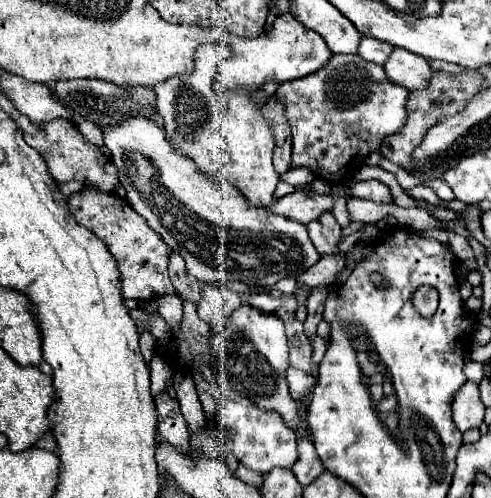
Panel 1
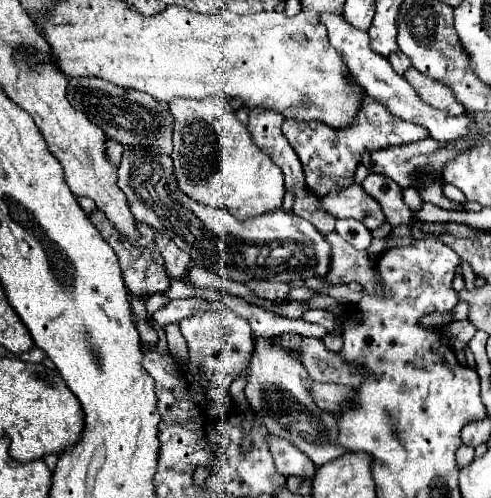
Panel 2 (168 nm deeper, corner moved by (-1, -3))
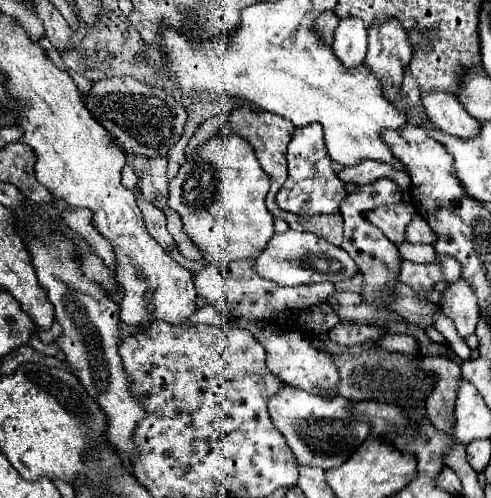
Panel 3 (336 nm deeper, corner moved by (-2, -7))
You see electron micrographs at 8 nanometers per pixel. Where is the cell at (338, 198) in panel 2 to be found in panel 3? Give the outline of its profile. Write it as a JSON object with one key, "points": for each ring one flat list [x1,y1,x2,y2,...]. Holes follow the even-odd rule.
{"points":[[391,205,391,207,377,207,375,211,367,213,367,219,377,225,385,237,393,243,405,241,405,227,413,219,415,209,409,205]]}

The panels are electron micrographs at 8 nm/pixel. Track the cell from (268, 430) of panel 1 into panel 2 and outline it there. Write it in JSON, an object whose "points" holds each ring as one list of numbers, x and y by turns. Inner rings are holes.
{"points":[[268,435,266,441,268,441,268,449,274,457,276,471,280,475,284,475,284,477,300,475,300,477,308,477,308,479,314,477,314,471,316,471,314,463,310,463,310,459,306,459,306,455,302,455,302,451,298,451,292,443,286,443,286,439,278,439,272,435]]}

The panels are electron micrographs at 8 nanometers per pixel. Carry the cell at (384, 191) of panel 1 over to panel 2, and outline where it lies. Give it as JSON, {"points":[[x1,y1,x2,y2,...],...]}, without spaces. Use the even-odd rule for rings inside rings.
{"points":[[372,173,362,181,362,189,376,203,380,203,380,207,382,207,382,211,386,215,386,221,392,227,412,221,412,213,402,201,402,189,392,179,386,179,384,175]]}

